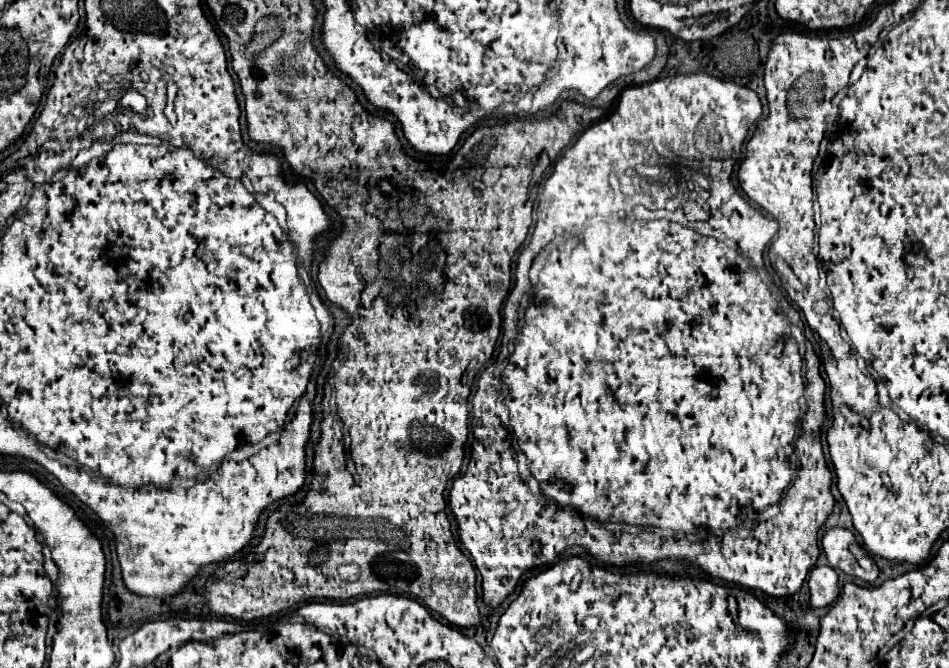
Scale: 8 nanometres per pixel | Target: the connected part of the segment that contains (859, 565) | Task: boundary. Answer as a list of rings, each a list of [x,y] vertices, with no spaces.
[[[831,528],[825,532],[821,546],[827,554],[829,566],[843,570],[849,576],[861,578],[865,582],[873,582],[879,574],[877,564],[873,562],[873,558],[869,556],[869,552],[865,552],[851,530],[847,528]]]

